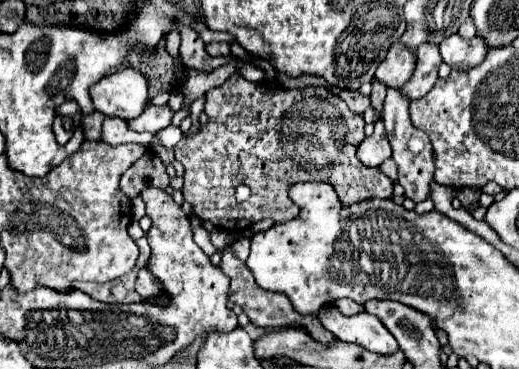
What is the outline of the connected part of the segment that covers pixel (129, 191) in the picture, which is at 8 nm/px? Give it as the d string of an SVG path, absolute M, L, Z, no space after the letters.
M147 150L143 158L139 158L135 164L127 168L127 172L121 178L121 192L133 200L135 196L139 196L143 188L149 186L157 186L163 190L169 186L169 176L165 166L161 158L151 150Z

